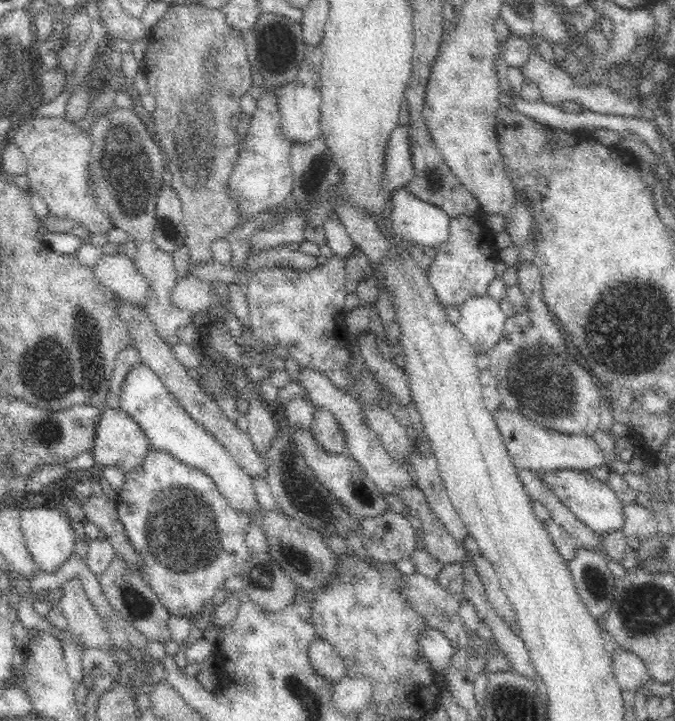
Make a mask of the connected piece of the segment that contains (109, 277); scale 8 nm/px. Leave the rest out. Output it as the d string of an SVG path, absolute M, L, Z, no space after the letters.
M106 252L91 268L105 287L116 293L124 301L141 305L147 302L147 282L131 260L125 254L112 256Z

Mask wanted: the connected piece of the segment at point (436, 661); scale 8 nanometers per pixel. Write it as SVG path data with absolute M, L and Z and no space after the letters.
M430 627L420 636L420 647L424 649L424 657L428 658L433 670L446 678L458 648L442 632Z

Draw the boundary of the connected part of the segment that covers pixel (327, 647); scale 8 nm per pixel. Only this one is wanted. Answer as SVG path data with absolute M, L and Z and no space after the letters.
M318 638L313 640L309 648L309 660L310 665L314 667L314 673L322 681L336 685L345 678L344 663L329 642Z

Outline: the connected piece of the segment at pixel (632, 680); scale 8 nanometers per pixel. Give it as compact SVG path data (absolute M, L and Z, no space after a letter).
M620 648L610 652L611 670L620 691L637 691L648 679L644 663L635 654Z

